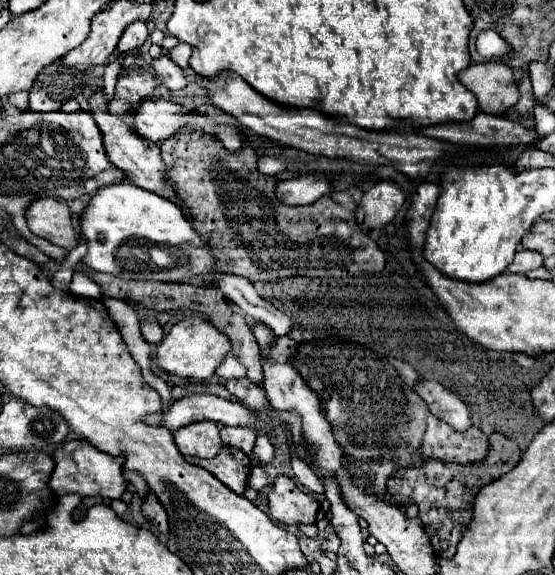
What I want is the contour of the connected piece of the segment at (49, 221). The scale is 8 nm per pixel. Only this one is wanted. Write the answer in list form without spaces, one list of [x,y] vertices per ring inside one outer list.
[[[38,200],[32,202],[26,208],[26,222],[28,228],[48,242],[62,246],[62,248],[74,248],[80,238],[76,238],[72,216],[68,212],[70,208],[60,200]]]

